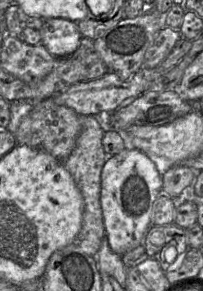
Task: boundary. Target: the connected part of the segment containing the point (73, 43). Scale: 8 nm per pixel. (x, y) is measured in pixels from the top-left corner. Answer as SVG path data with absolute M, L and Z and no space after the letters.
M63 18L43 20L41 44L55 58L72 55L77 50L81 38L76 22Z

